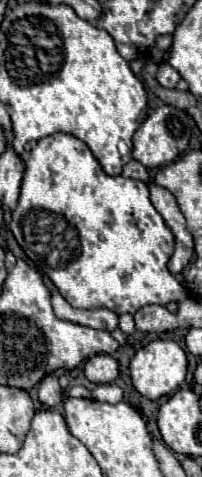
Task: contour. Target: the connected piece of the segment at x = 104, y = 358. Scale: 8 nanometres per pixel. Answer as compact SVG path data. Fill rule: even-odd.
M110 354L90 356L88 362L84 364L84 374L94 384L108 384L108 382L114 382L118 378L120 364Z

